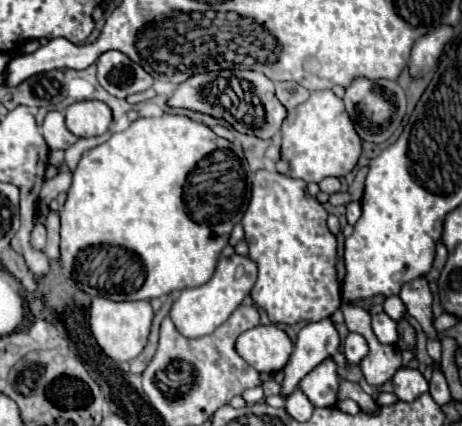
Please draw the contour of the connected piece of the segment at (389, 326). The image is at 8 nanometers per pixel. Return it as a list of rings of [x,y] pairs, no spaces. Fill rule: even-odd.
[[[379,313],[379,315],[371,315],[371,325],[373,325],[373,333],[381,343],[393,345],[397,341],[397,323],[387,315],[387,313]]]

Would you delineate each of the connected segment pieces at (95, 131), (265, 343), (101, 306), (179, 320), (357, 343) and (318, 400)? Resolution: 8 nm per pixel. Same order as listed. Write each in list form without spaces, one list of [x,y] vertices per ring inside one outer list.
[[[79,101],[67,107],[67,129],[75,137],[103,135],[111,119],[111,109],[103,101]]]
[[[257,325],[237,337],[235,349],[259,373],[275,373],[289,361],[293,343],[279,327]]]
[[[95,297],[91,303],[89,313],[89,327],[97,341],[97,345],[103,349],[105,355],[109,355],[113,361],[133,361],[145,347],[147,335],[153,321],[153,309],[149,301],[111,301],[105,297]]]
[[[233,255],[233,257],[221,257],[215,269],[215,275],[211,281],[207,281],[201,287],[183,289],[179,297],[175,299],[171,307],[171,321],[175,323],[177,331],[189,339],[197,339],[203,335],[213,333],[221,323],[227,321],[227,317],[241,305],[243,297],[249,295],[251,287],[257,281],[257,265],[249,257]]]
[[[349,333],[345,339],[345,359],[349,365],[359,365],[361,359],[367,355],[367,341],[359,333]]]
[[[325,359],[299,383],[299,389],[315,407],[333,407],[337,403],[339,375],[333,359]]]

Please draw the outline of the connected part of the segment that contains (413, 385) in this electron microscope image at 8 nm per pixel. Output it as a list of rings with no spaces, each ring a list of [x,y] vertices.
[[[401,367],[395,375],[393,375],[393,387],[395,387],[395,395],[401,401],[415,401],[421,393],[429,391],[429,383],[427,379],[421,375],[421,371],[417,369],[409,369],[409,367]]]

